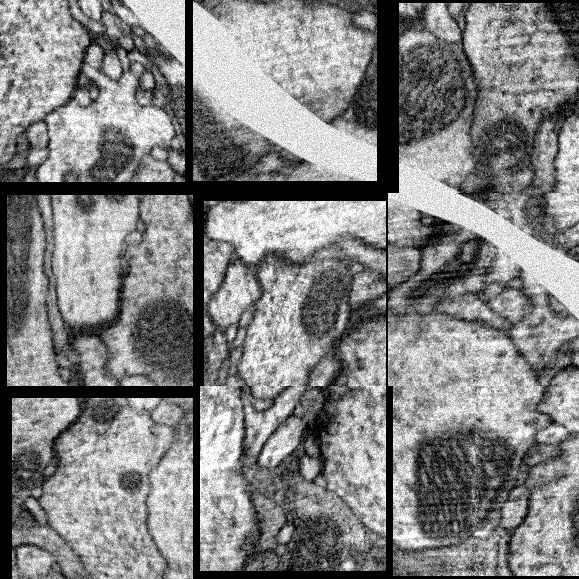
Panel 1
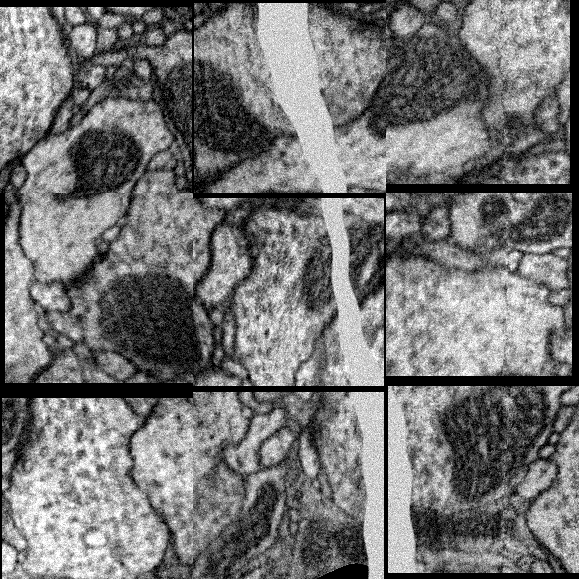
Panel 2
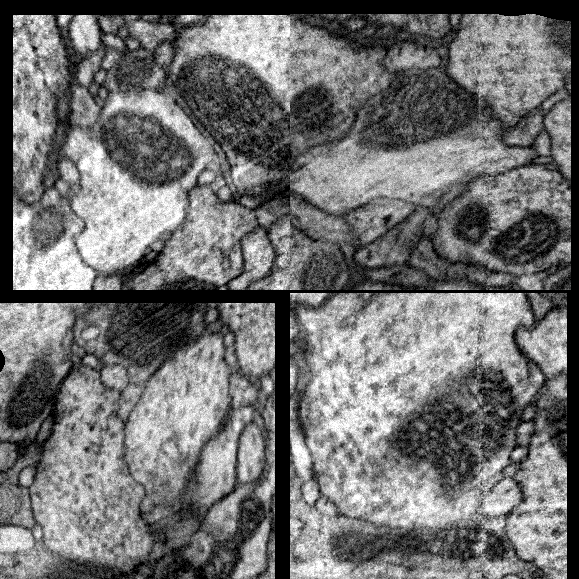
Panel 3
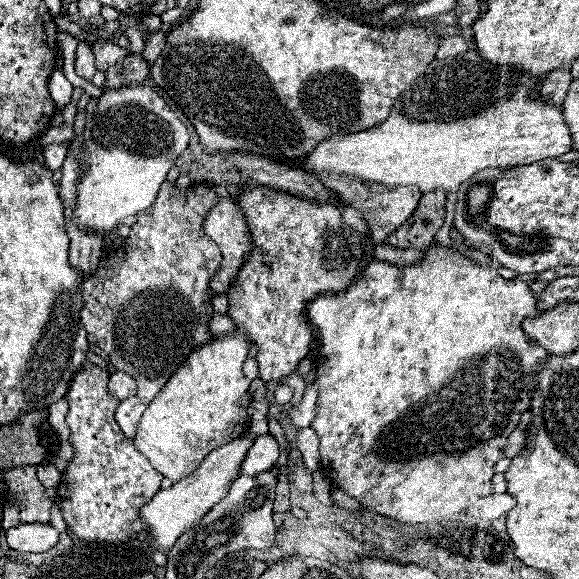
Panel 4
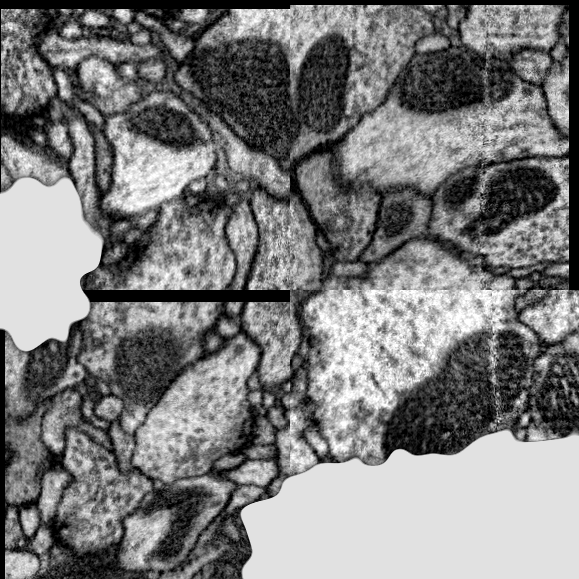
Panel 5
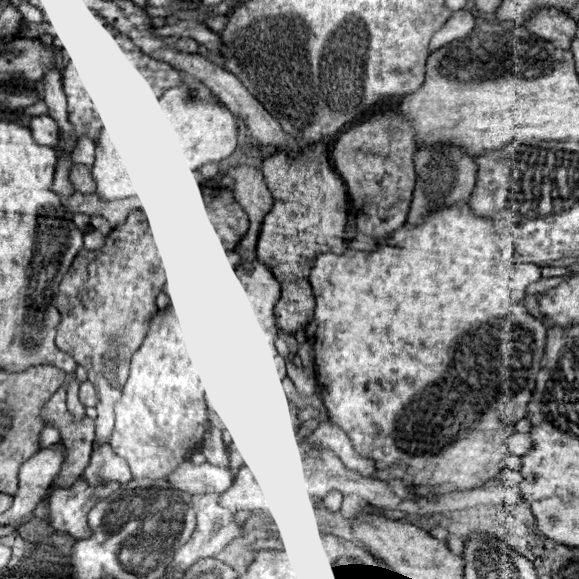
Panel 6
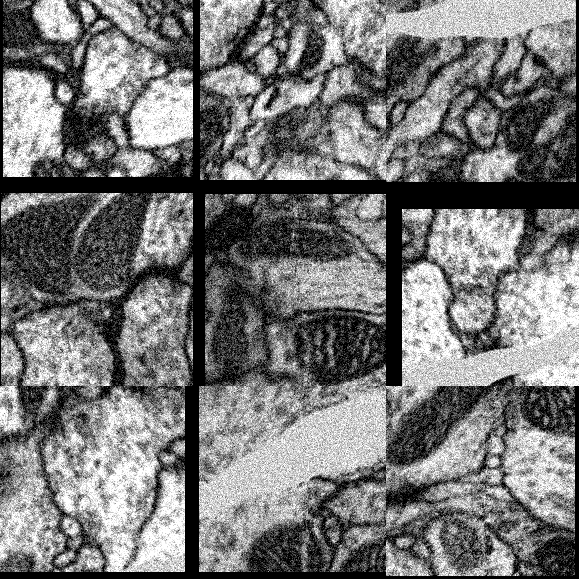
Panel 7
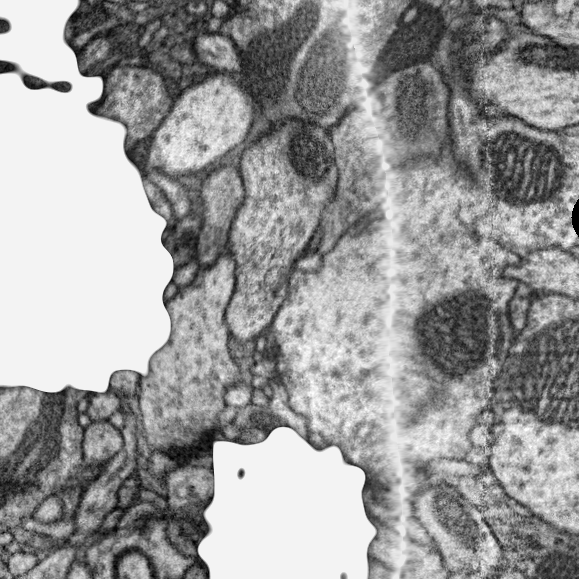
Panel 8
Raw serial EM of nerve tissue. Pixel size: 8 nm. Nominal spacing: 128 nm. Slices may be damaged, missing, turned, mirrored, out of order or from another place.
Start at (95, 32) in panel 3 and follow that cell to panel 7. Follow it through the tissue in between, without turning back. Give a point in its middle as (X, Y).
(115, 73)

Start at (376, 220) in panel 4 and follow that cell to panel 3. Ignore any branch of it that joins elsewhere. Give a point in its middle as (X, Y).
(374, 220)

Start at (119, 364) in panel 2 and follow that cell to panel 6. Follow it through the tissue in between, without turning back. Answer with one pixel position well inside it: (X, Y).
(87, 395)

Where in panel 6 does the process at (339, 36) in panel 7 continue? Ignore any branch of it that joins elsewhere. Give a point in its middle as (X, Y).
(327, 436)

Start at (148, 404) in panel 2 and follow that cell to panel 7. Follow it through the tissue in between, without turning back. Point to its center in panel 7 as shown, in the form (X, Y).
(524, 80)

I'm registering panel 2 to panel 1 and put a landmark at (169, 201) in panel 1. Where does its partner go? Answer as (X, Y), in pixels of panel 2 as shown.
(150, 192)

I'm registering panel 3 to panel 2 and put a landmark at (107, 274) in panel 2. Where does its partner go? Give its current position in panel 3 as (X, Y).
(154, 283)

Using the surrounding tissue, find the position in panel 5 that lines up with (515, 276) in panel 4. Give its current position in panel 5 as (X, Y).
(504, 277)

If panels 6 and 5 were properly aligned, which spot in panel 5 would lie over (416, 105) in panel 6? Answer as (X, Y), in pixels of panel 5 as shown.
(387, 121)

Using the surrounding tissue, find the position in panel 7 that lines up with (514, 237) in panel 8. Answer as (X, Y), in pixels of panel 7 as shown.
(323, 401)

